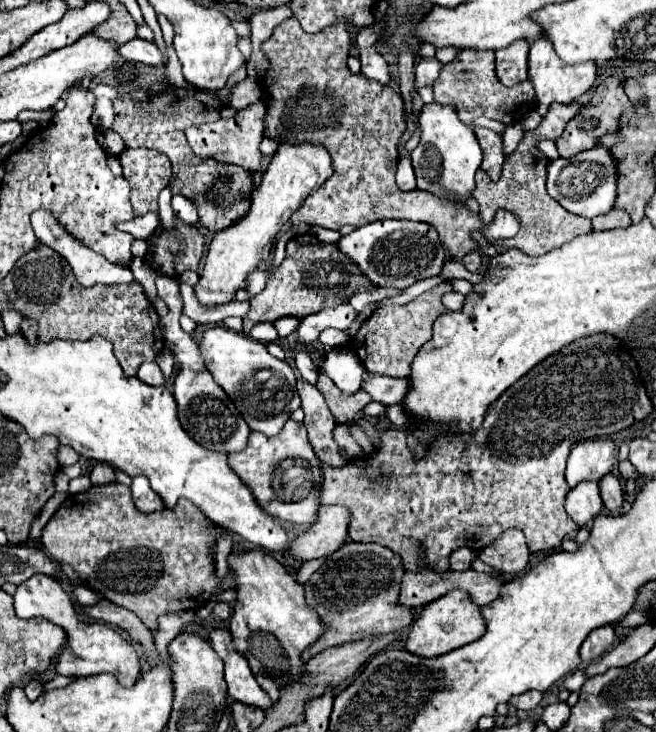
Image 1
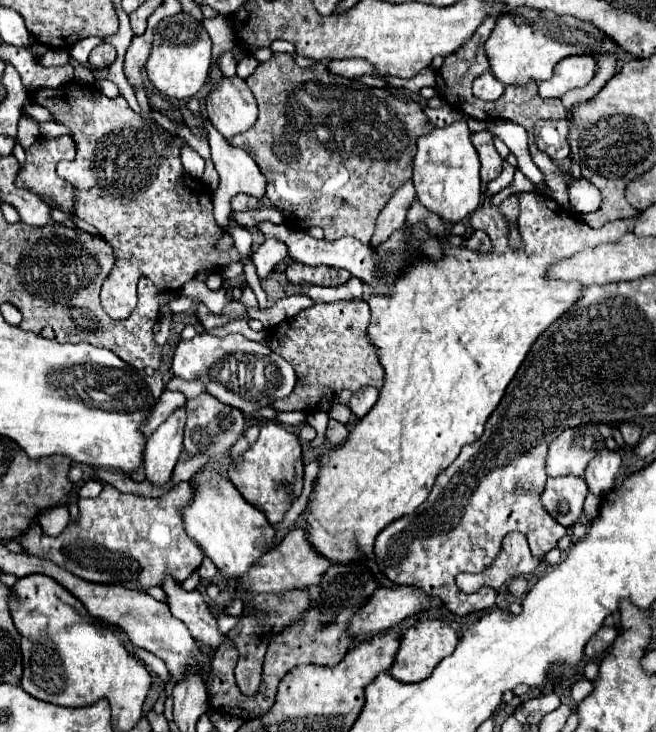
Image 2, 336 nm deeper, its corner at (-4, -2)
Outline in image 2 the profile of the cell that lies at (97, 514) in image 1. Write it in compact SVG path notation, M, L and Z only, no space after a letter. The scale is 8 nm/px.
M190 481L174 485L156 499L126 495L106 485L98 497L80 499L78 521L70 521L60 535L46 535L38 523L32 523L20 543L26 553L50 559L92 583L122 583L126 589L136 591L162 585L168 575L182 583L204 559L204 551L186 535L182 521L182 511L186 503L192 503L192 495L194 487Z

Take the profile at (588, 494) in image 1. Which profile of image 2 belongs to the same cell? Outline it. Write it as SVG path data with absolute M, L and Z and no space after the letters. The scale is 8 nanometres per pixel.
M548 477L546 491L542 493L542 503L558 523L570 527L580 519L586 495L588 487L582 477Z

